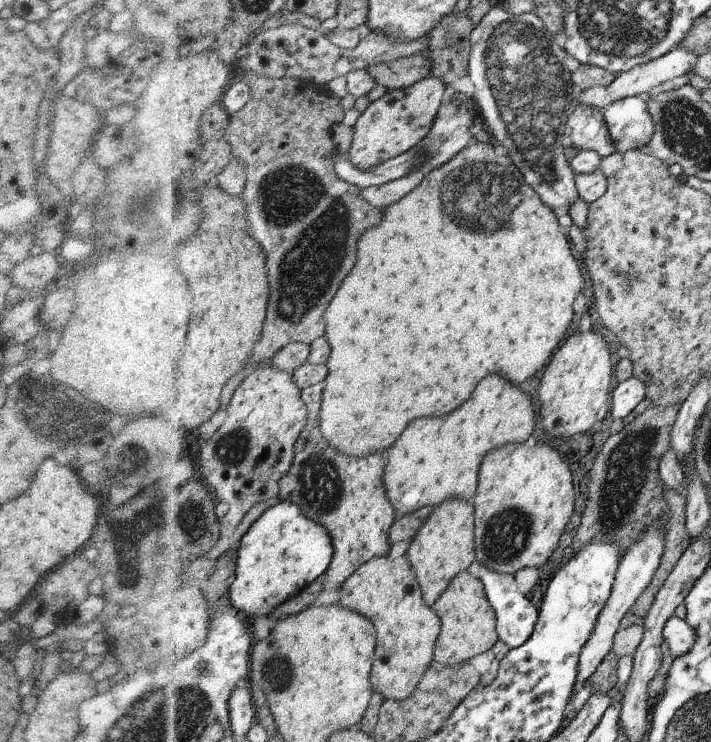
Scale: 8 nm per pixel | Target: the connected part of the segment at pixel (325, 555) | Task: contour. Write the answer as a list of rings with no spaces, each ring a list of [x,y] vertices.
[[[282,501],[270,507],[255,521],[242,538],[238,549],[237,576],[231,590],[232,606],[236,610],[248,612],[251,620],[257,616],[271,615],[277,608],[297,597],[306,587],[326,575],[336,554],[333,536],[320,522],[310,518],[298,503]]]

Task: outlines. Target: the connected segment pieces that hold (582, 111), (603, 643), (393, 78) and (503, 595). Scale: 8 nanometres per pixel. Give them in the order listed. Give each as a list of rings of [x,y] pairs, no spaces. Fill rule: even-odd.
[[[578,105],[565,122],[566,143],[580,150],[593,150],[601,158],[616,152],[606,128],[603,111]]]
[[[668,520],[654,522],[642,538],[635,542],[620,560],[620,566],[616,572],[616,582],[612,588],[612,594],[605,606],[601,610],[597,622],[594,625],[593,633],[588,642],[581,650],[578,674],[574,686],[574,694],[585,686],[585,682],[593,675],[598,665],[604,657],[612,651],[613,638],[620,626],[620,620],[629,611],[632,603],[642,594],[642,591],[650,584],[654,572],[658,568],[660,557],[664,552],[664,538],[668,529]]]
[[[410,56],[400,61],[392,61],[389,64],[376,63],[370,71],[379,84],[384,84],[386,87],[395,90],[408,88],[414,83],[417,83],[418,81],[430,76],[429,68],[430,62],[428,62],[428,59],[424,59],[423,57],[417,57],[415,59]]]
[[[477,562],[469,566],[470,574],[481,579],[485,586],[485,594],[490,601],[490,604],[497,611],[497,627],[499,639],[507,644],[511,649],[519,647],[530,638],[534,625],[538,618],[538,606],[536,603],[530,601],[525,594],[519,589],[515,577],[505,575],[504,573],[498,574],[492,572],[488,568],[479,565]]]

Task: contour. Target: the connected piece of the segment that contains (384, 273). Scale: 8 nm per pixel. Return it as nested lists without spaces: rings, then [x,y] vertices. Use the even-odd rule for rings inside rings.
[[[478,142],[466,147],[444,165],[428,170],[414,192],[386,208],[384,224],[363,234],[359,245],[360,262],[354,268],[354,274],[346,278],[346,286],[341,286],[338,291],[338,298],[333,300],[334,306],[330,305],[326,313],[326,336],[334,344],[334,354],[328,362],[331,373],[326,380],[321,430],[331,444],[344,454],[363,459],[374,452],[392,448],[408,430],[410,422],[414,422],[414,418],[450,414],[470,398],[476,384],[488,374],[506,374],[506,378],[510,378],[514,384],[532,379],[551,360],[554,348],[566,338],[566,332],[574,318],[572,304],[584,284],[589,282],[584,282],[580,266],[572,256],[568,238],[560,232],[554,212],[525,181],[524,175],[510,156],[496,156],[494,143],[489,143]]]

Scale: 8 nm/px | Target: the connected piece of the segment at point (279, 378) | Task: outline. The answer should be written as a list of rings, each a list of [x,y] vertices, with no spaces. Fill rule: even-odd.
[[[278,366],[256,370],[236,389],[228,408],[228,419],[218,432],[207,442],[198,443],[198,462],[192,466],[196,466],[198,476],[204,476],[206,483],[218,493],[219,500],[228,503],[229,510],[221,518],[223,526],[237,527],[256,504],[281,494],[281,480],[293,469],[298,441],[309,424],[309,406],[303,397],[303,390],[295,375]]]

